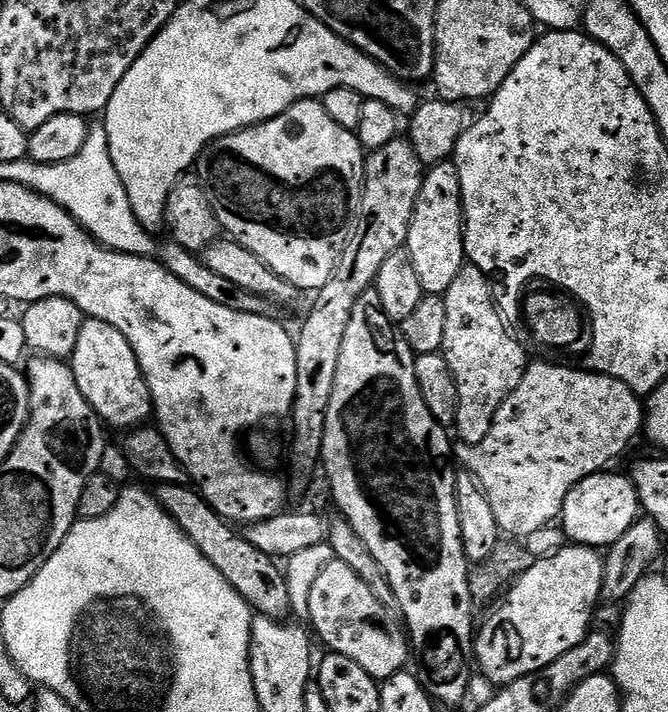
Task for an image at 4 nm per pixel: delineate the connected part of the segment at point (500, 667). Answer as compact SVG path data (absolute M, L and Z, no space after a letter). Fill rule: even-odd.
M569 543L553 556L537 559L530 570L522 573L508 589L502 603L491 613L493 616L481 628L479 625L474 636L474 660L478 665L479 675L481 672L490 683L503 686L550 666L550 662L562 658L566 650L574 650L574 646L581 644L593 627L592 611L595 610L596 603L601 603L603 591L604 556L597 549Z

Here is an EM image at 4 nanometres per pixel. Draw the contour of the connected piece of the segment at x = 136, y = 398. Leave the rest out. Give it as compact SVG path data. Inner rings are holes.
M85 319L82 330L78 330L78 342L74 342L70 367L78 390L82 390L82 398L90 402L96 415L109 429L131 430L147 425L153 419L150 390L138 366L138 358L130 342L126 342L110 322Z

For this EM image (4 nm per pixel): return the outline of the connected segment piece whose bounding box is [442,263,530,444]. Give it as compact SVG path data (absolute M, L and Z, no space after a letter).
M465 263L464 269L450 282L450 290L443 295L446 306L446 338L442 355L454 374L458 386L458 414L454 425L460 444L477 444L490 434L494 418L506 398L522 382L530 357L511 336L509 325L500 315L492 286L486 274L473 264Z

